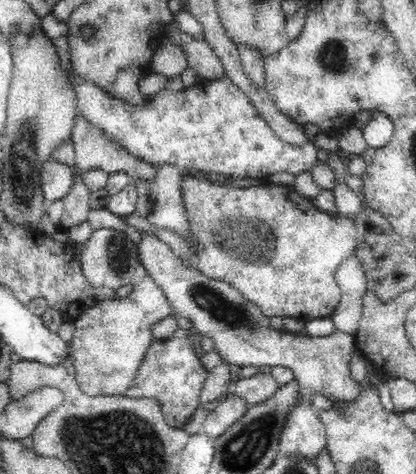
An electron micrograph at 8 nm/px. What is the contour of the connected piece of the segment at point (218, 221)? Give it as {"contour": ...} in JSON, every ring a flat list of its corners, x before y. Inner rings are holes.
{"contour":[[184,176,182,192,190,222,190,236,194,238,198,250,196,272,204,274,206,278,232,284,232,288,240,290,246,300,258,304,262,314,268,318,290,316,308,322,312,318,332,316,342,298,342,288,334,274,346,258,356,254,358,248,356,222,352,218,320,212,312,200,280,184,230,188,210,184,204,180,204,176]]}

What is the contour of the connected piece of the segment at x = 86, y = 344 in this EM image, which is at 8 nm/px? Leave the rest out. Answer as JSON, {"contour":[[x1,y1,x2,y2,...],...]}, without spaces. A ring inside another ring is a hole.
{"contour":[[148,272,138,284,134,284,130,296,122,300,104,300,90,310,84,310,76,318,74,338,70,342,78,390,94,398,126,396,138,376,148,348,154,344,152,326,168,316,180,314,170,306,170,300]]}

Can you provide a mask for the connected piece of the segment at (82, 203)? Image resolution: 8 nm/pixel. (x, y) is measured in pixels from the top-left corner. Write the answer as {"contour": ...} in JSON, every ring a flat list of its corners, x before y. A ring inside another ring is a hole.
{"contour":[[74,168,74,184,70,188,70,192,62,198,56,200,52,204,48,204,48,216,52,220,52,224,56,224,56,230,70,230,72,226,78,226,82,222,88,222,88,212,92,210,92,204,88,204,90,200,94,200,92,192,88,192,88,188,80,182,80,170]]}

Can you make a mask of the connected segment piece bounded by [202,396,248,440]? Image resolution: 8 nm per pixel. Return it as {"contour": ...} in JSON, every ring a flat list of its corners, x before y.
{"contour":[[230,396,218,404,220,406,206,416,202,428,202,432,212,440,218,440,222,434,226,434,248,412,248,404,236,396]]}

